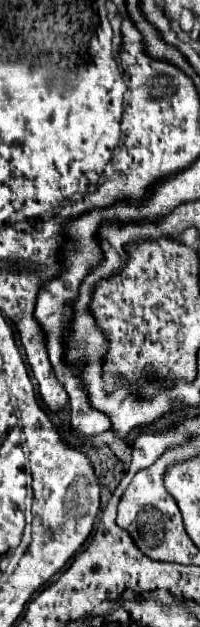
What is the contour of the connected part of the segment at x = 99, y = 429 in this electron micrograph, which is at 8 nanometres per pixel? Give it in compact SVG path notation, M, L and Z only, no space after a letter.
M64 366L64 374L56 374L58 382L70 396L70 434L74 438L92 438L110 428L110 420L106 414L88 406L84 390L80 388L78 376L68 376Z

